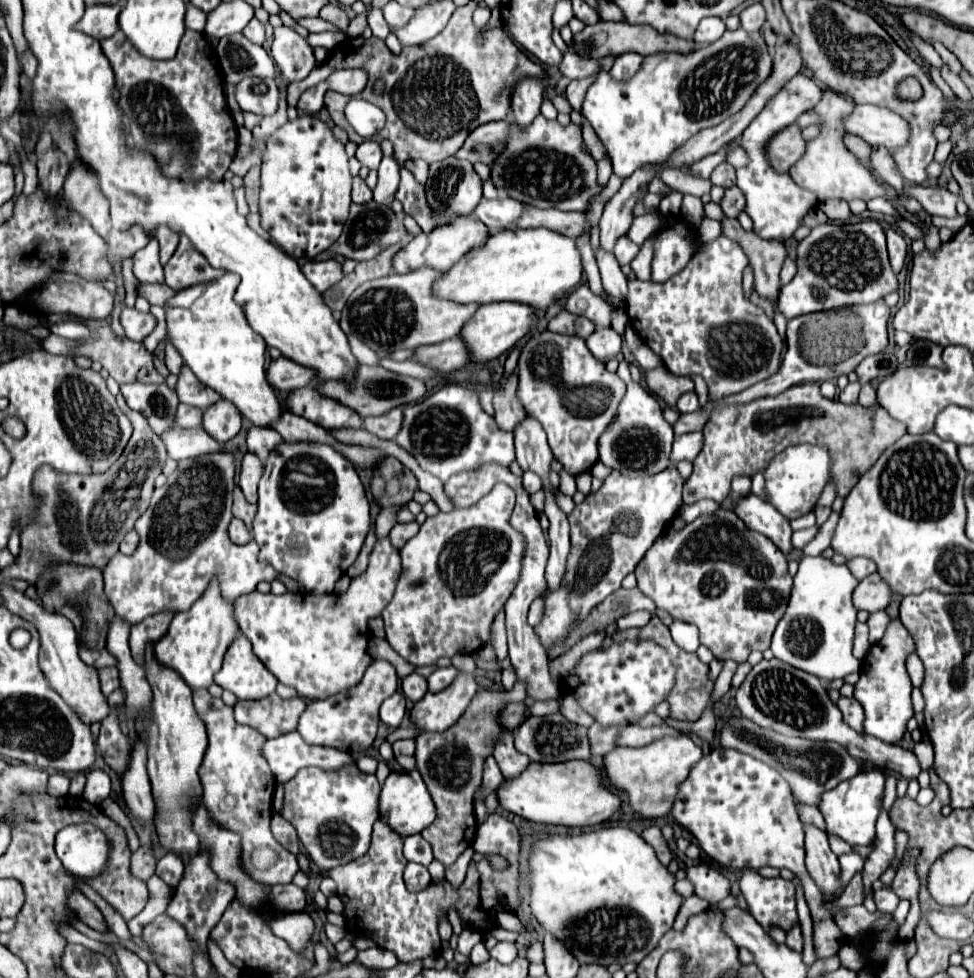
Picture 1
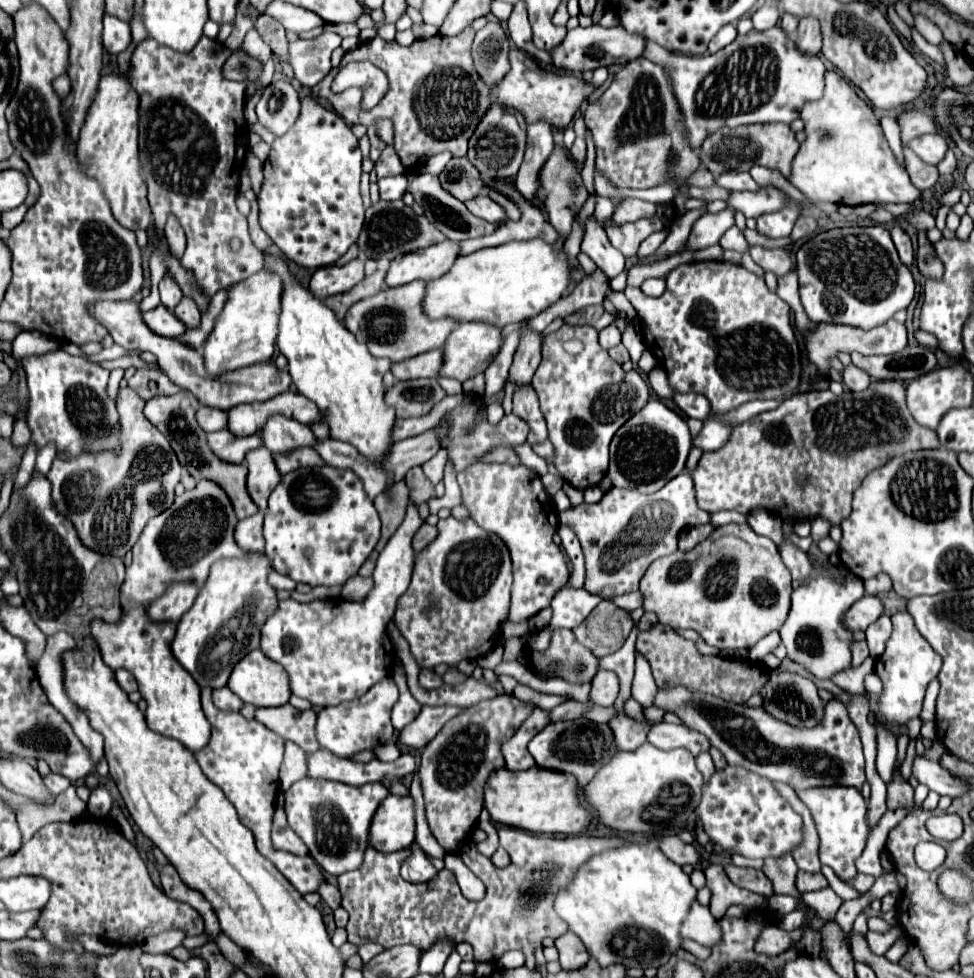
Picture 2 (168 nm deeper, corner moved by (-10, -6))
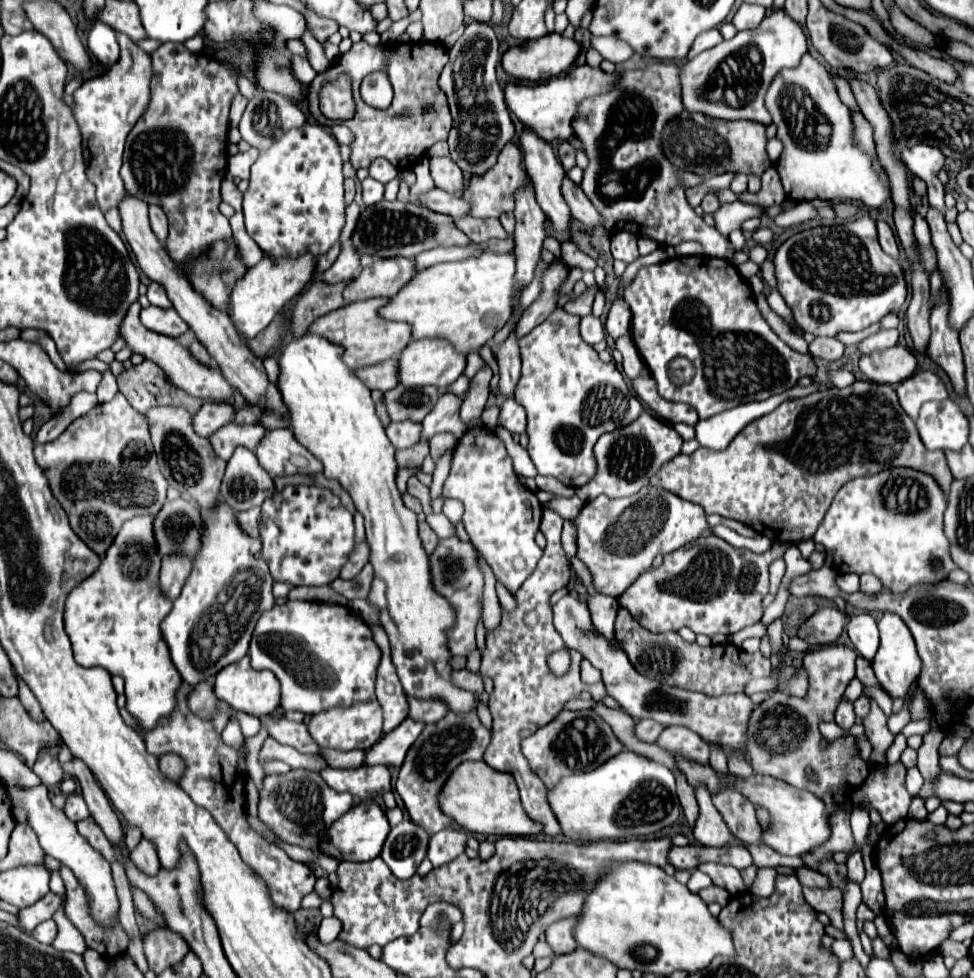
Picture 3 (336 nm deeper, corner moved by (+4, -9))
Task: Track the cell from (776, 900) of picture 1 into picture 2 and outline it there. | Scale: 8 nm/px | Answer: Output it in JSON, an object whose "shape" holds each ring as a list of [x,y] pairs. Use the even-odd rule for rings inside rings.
{"shape":[[[726,864],[724,870],[728,872],[728,878],[740,886],[740,888],[746,888],[746,890],[752,890],[764,898],[772,896],[774,894],[774,888],[772,888],[772,882],[764,876],[762,870],[754,870],[754,868],[740,868],[740,866],[734,866],[734,864]]]}

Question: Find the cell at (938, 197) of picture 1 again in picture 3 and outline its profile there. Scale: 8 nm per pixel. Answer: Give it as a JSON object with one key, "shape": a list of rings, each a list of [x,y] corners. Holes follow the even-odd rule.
{"shape":[[[806,53],[802,57],[798,69],[786,69],[774,85],[770,85],[770,95],[766,95],[766,105],[772,113],[774,123],[778,125],[778,139],[784,143],[784,151],[776,163],[776,171],[782,179],[784,191],[790,201],[804,201],[804,199],[860,199],[868,207],[880,207],[884,201],[890,199],[890,189],[886,181],[880,179],[878,171],[872,165],[872,157],[856,147],[854,141],[854,121],[850,109],[842,103],[836,85],[830,77],[830,71],[816,61],[812,55]]]}

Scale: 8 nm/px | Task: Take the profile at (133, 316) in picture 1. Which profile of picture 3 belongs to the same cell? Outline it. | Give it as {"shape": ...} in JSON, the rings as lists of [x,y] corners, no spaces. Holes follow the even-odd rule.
{"shape":[[[154,305],[142,309],[140,321],[144,327],[148,327],[154,333],[168,335],[168,337],[180,337],[188,331],[188,325],[182,321],[182,317],[176,313],[176,309],[158,309]]]}

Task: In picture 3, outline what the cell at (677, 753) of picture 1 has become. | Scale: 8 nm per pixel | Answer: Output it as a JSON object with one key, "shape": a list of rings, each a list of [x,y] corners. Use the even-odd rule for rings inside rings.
{"shape":[[[622,749],[590,773],[566,777],[558,789],[548,793],[548,803],[572,841],[646,837],[676,823],[682,809],[672,771],[630,749]]]}

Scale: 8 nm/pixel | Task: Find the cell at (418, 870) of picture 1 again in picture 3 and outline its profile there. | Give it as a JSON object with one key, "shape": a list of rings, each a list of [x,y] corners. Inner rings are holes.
{"shape":[[[404,819],[396,827],[392,827],[380,857],[386,861],[394,877],[410,879],[416,875],[418,865],[426,857],[428,837],[414,825],[412,821]]]}

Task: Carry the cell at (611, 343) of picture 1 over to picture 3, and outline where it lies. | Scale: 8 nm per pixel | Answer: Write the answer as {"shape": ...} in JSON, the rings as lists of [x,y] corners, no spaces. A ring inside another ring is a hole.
{"shape":[[[582,317],[582,323],[580,323],[580,333],[582,333],[582,339],[590,345],[596,345],[600,341],[606,341],[606,331],[604,331],[604,325],[598,317]]]}

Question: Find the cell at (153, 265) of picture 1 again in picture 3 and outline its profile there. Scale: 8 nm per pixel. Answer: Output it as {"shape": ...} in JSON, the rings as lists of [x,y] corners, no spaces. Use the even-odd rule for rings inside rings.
{"shape":[[[150,283],[150,285],[148,285],[146,297],[148,297],[148,301],[150,301],[152,305],[156,305],[156,307],[162,307],[162,309],[170,309],[170,307],[172,307],[172,305],[170,305],[170,299],[166,297],[166,291],[164,291],[162,287],[158,287],[156,283]]]}

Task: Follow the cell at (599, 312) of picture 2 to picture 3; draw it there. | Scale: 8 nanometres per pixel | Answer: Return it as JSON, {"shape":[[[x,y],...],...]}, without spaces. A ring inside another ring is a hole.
{"shape":[[[588,289],[582,297],[574,297],[572,301],[568,301],[564,305],[564,311],[570,315],[578,315],[578,317],[586,317],[592,313],[592,301],[594,301],[594,293],[596,289]]]}

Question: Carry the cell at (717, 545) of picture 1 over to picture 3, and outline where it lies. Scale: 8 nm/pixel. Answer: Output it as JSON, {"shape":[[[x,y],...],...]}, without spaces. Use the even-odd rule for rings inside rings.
{"shape":[[[714,535],[698,537],[682,549],[668,553],[658,569],[642,573],[642,577],[618,597],[618,603],[652,633],[690,627],[696,635],[732,635],[762,619],[762,599],[770,589],[768,565],[776,557],[782,557],[788,547],[788,543],[774,543],[770,551],[758,555],[750,549],[732,547]]]}

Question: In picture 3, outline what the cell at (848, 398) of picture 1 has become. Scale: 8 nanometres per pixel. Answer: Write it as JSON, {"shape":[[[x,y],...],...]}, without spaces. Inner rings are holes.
{"shape":[[[830,369],[828,371],[828,383],[830,383],[830,387],[848,387],[848,385],[852,385],[856,379],[854,379],[854,375],[850,373],[850,371],[846,371],[846,369]]]}

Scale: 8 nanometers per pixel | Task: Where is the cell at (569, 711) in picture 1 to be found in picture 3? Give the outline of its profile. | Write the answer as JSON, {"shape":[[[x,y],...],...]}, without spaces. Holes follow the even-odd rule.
{"shape":[[[586,659],[582,661],[582,681],[584,683],[596,683],[602,679],[602,673],[598,673],[598,669],[594,669]]]}

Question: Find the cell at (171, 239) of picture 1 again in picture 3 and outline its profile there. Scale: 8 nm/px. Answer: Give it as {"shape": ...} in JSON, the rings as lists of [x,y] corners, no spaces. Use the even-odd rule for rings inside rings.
{"shape":[[[150,205],[150,225],[154,235],[160,239],[160,243],[166,243],[168,239],[168,219],[164,215],[162,209],[158,209],[158,205]]]}

